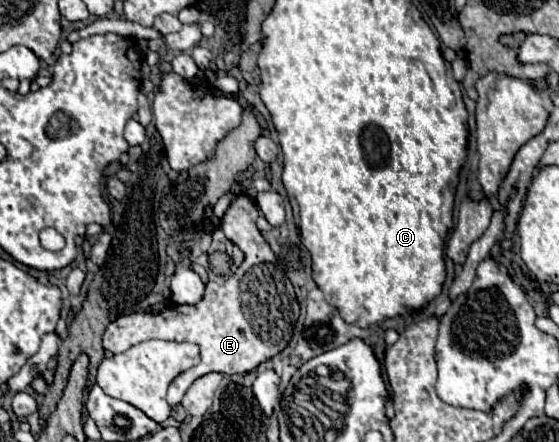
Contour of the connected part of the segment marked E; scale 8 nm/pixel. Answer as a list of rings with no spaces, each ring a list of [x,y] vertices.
[[[239,194],[225,216],[221,218],[221,228],[225,236],[237,244],[245,260],[239,270],[227,278],[225,284],[209,282],[205,296],[195,306],[173,304],[159,314],[129,314],[121,316],[109,324],[103,334],[103,348],[119,354],[145,340],[175,340],[175,342],[195,342],[201,348],[201,364],[179,374],[169,386],[169,404],[181,402],[185,390],[201,376],[209,372],[219,374],[247,374],[253,372],[265,360],[271,360],[291,342],[295,322],[299,318],[299,304],[293,286],[285,272],[279,268],[277,258],[261,232],[255,226],[259,216],[257,204]]]

